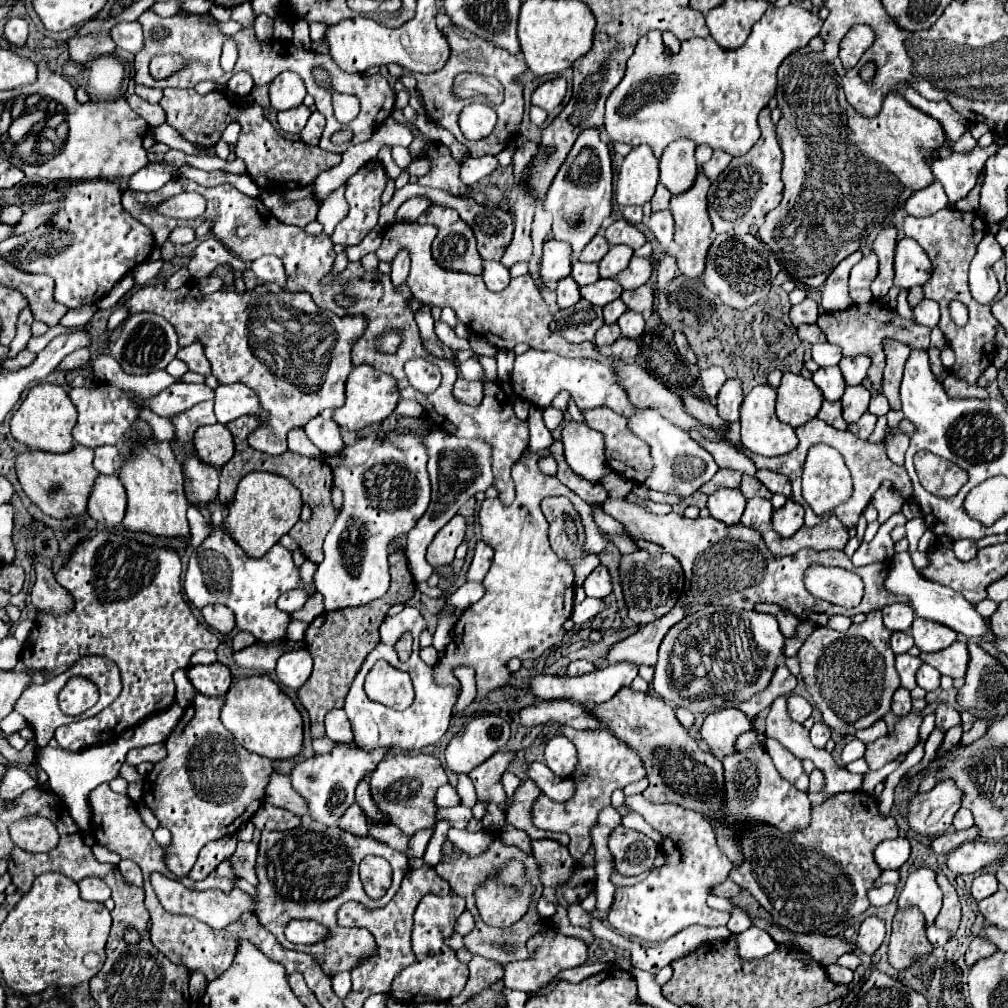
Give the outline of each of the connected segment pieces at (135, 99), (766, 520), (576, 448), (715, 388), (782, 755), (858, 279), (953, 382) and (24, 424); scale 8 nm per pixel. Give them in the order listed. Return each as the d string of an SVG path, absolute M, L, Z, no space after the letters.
M130 95L128 99L128 105L150 125L150 127L156 127L156 125L162 125L166 121L166 115L164 115L164 109L160 105L152 105L144 99L140 99L138 95Z
M754 497L754 499L748 499L746 511L744 511L740 523L762 531L762 529L770 527L770 517L772 517L772 503L768 499Z
M564 421L562 443L566 461L576 475L596 483L610 471L604 457L602 433L596 433L586 425L578 425L576 421Z
M708 367L704 371L700 371L700 379L702 379L702 387L708 395L710 401L716 401L716 393L720 391L720 387L726 381L726 375L720 367Z
M766 737L766 751L772 757L776 769L800 791L808 791L808 775L802 769L802 761L794 757L786 747L782 747L776 739Z
M870 253L870 255L862 257L862 261L858 265L854 265L854 269L850 271L850 287L852 289L870 287L870 283L876 279L876 275L878 275L878 257L876 257L876 253Z
M952 373L944 379L944 389L950 397L978 397L978 399L988 397L986 389L982 389L978 385L970 385L968 381L962 381L960 377L956 377Z
M42 381L28 391L28 397L22 401L20 409L14 413L10 421L10 429L14 439L30 449L40 449L48 453L66 453L68 449L74 447L72 429L76 425L76 417L78 411L70 401L68 393L56 383Z

